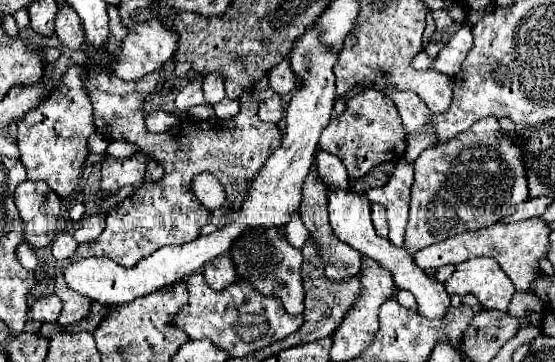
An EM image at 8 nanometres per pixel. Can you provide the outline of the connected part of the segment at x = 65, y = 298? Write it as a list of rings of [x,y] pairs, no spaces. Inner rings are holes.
[[[57,260],[55,263],[54,293],[62,300],[62,304],[64,304],[64,308],[60,312],[60,318],[58,318],[60,326],[68,326],[68,324],[78,322],[80,318],[84,318],[88,314],[88,310],[92,306],[90,298],[78,294],[66,284],[62,274],[62,270],[66,264],[68,264],[68,260]]]

